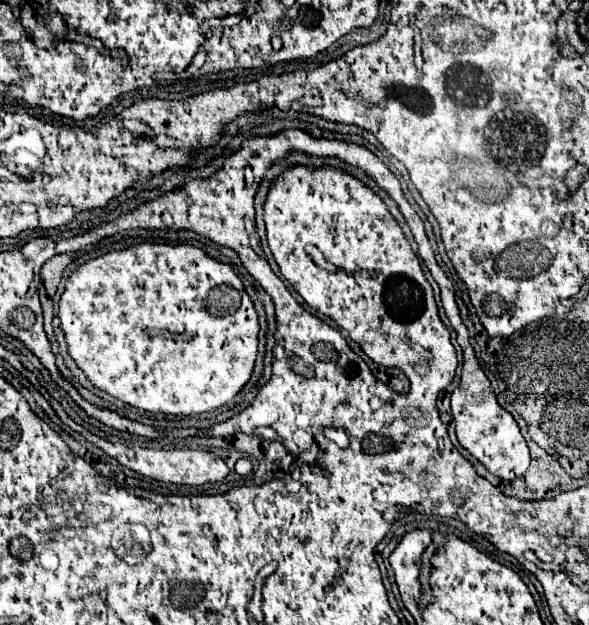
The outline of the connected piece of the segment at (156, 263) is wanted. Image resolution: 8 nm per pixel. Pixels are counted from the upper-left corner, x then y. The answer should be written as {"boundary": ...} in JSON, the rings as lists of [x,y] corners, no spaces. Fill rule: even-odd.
{"boundary":[[[142,242],[96,256],[68,276],[58,306],[74,362],[96,388],[140,410],[164,414],[216,410],[228,404],[254,372],[260,334],[256,308],[232,266],[210,258],[196,246]]]}

